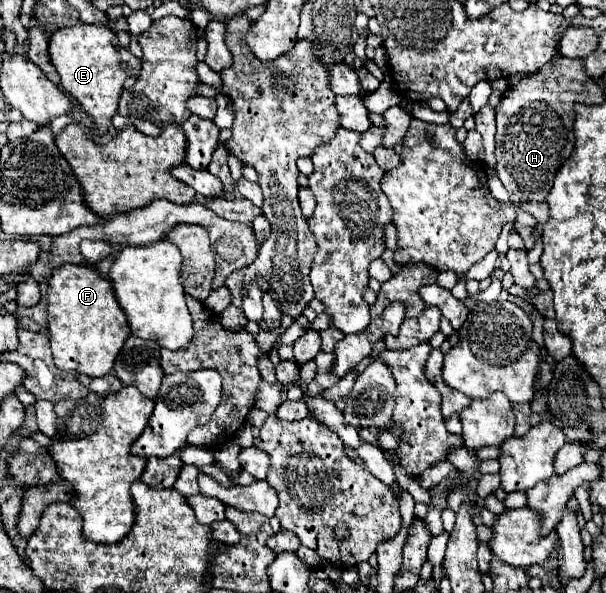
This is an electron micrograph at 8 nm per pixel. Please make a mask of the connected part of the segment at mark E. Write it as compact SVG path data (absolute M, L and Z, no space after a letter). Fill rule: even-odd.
M78 22L76 26L56 28L50 36L50 58L62 78L62 88L82 104L98 124L98 130L110 128L126 78L136 78L142 72L142 62L128 48L118 46L116 32L106 24Z

